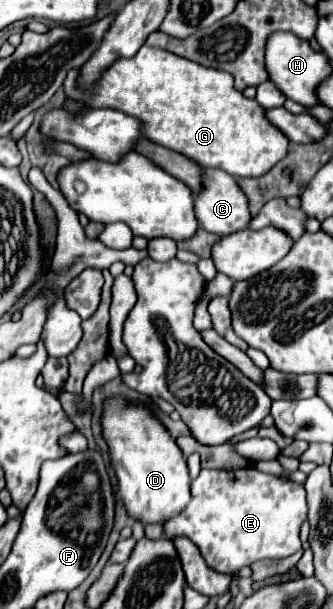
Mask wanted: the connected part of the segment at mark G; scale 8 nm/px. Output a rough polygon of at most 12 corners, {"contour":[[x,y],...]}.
{"contour":[[161,48],[119,58],[85,96],[151,142],[235,178],[287,136],[227,72]]}

